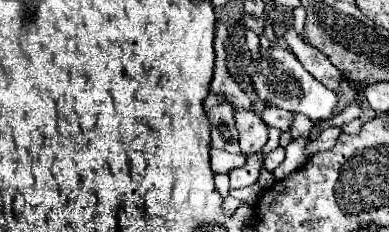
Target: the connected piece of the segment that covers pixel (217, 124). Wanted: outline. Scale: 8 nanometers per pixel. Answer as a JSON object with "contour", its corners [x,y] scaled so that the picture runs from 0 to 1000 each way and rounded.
{"contour":[[[535,405],[524,440],[524,474],[540,517],[545,638],[581,647],[591,664],[622,664],[612,629],[612,569],[607,569],[602,509],[596,509],[596,483],[602,483],[596,448],[586,448],[576,414]]]}

